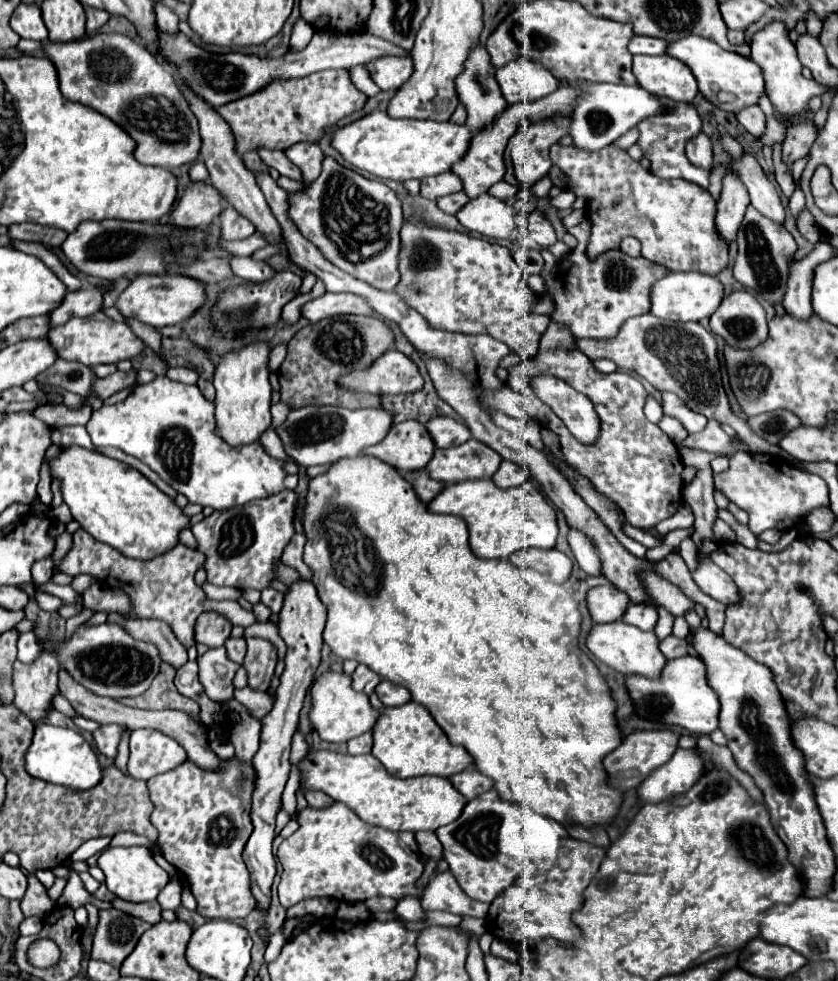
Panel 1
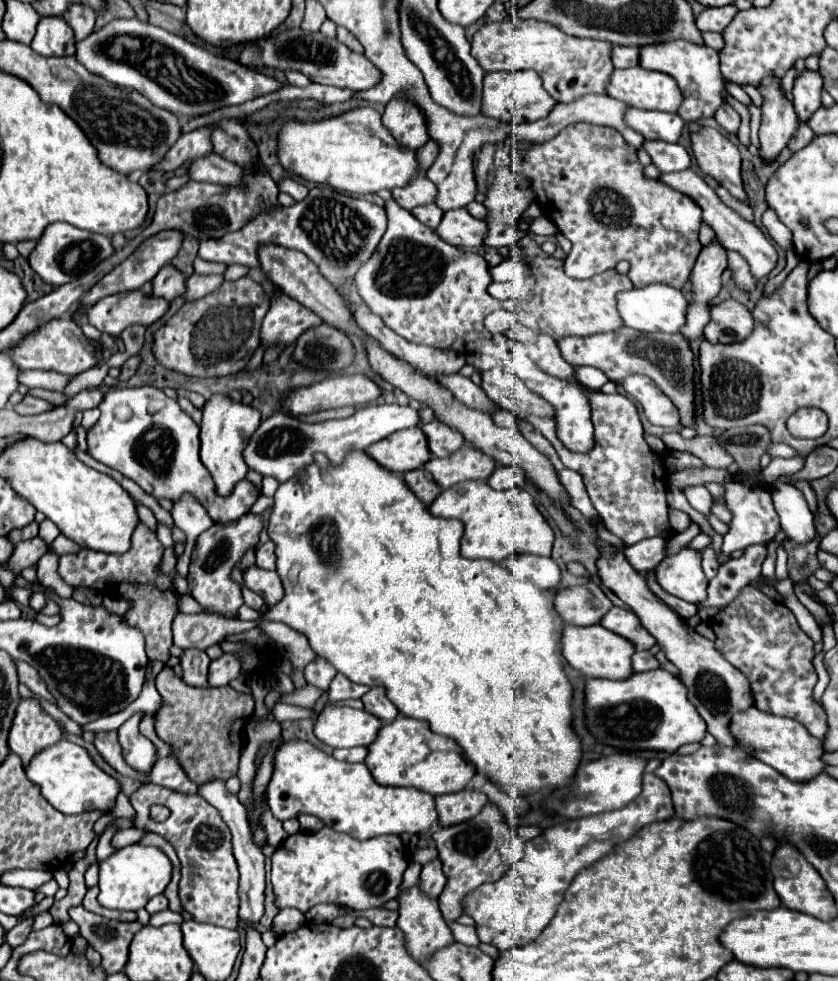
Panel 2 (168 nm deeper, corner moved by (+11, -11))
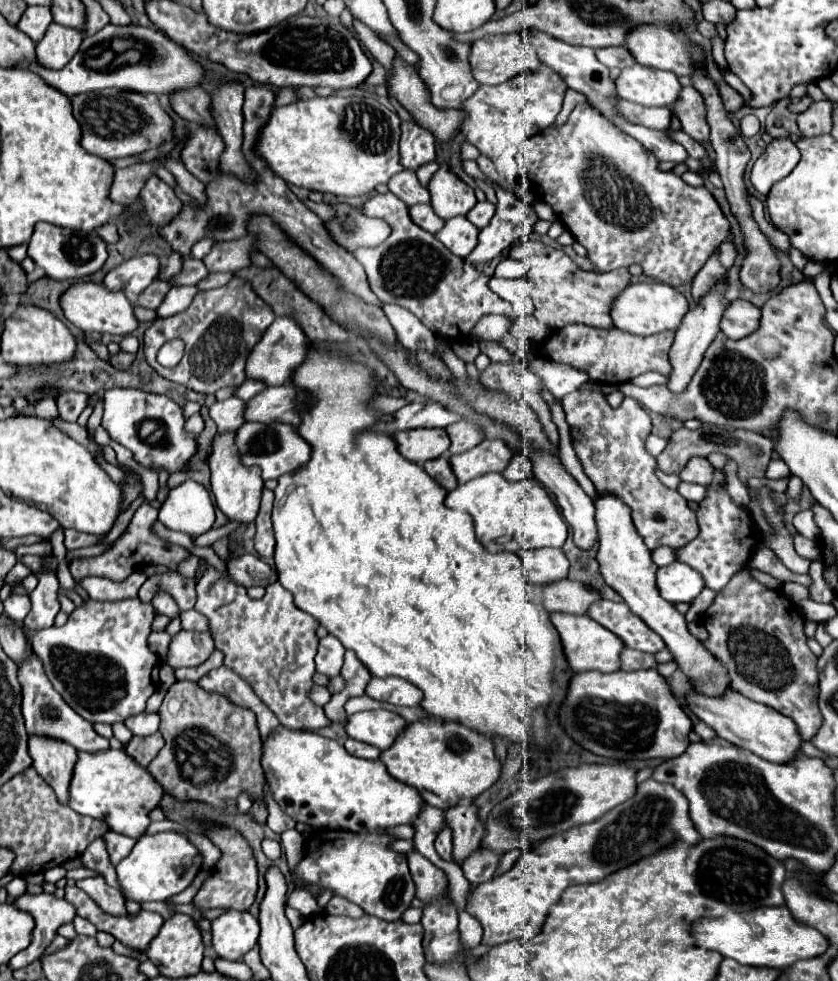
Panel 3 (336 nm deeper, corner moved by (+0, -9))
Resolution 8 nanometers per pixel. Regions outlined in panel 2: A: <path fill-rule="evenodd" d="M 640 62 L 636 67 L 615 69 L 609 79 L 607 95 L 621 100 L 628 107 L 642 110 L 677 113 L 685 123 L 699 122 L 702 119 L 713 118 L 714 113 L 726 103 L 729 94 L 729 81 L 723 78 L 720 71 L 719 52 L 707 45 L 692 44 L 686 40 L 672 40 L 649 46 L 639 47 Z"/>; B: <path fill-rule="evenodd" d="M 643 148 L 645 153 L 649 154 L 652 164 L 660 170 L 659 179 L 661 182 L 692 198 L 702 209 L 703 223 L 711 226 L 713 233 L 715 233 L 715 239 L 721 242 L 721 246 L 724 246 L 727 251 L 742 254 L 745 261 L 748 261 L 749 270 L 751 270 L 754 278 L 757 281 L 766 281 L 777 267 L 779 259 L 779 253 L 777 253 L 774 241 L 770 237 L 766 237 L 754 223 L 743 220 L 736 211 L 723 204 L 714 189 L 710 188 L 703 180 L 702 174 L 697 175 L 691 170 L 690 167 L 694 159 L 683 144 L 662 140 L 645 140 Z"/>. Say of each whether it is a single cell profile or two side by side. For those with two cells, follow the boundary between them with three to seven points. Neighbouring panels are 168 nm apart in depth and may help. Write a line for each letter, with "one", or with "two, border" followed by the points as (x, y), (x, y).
A: two, border (639, 65), (663, 71), (675, 81), (683, 97), (677, 113)
B: two, border (690, 170), (675, 171), (661, 173)

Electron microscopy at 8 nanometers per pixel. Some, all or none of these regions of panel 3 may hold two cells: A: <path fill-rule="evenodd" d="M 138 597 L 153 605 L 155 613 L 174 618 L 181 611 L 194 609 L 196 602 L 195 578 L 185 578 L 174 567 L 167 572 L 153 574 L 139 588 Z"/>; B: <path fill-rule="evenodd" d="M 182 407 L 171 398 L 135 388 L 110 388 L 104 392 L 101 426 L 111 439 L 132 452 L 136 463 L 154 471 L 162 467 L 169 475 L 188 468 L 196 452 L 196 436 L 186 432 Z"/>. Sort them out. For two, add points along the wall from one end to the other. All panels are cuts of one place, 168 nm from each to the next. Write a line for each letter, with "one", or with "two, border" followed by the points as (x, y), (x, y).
A: two, border (150, 603), (151, 597), (156, 592), (165, 590), (172, 597), (180, 611)
B: one

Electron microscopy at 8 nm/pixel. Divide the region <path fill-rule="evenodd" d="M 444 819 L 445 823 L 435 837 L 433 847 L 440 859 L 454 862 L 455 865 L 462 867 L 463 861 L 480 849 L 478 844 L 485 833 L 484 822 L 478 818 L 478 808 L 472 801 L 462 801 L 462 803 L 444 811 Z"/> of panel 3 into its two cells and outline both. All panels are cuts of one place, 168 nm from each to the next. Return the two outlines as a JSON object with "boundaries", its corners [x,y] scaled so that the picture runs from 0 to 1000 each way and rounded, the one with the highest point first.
{"boundaries":[[[[551,817],[530,827],[531,839],[539,845],[539,878],[551,884],[553,878],[570,862],[579,849],[578,838],[570,834],[570,824],[563,817]]],[[[530,839],[526,846],[524,846],[521,853],[517,859],[519,867],[521,869],[525,876],[529,878],[535,877],[539,878],[539,866],[541,866],[541,857],[539,857],[539,845],[535,840]]]]}

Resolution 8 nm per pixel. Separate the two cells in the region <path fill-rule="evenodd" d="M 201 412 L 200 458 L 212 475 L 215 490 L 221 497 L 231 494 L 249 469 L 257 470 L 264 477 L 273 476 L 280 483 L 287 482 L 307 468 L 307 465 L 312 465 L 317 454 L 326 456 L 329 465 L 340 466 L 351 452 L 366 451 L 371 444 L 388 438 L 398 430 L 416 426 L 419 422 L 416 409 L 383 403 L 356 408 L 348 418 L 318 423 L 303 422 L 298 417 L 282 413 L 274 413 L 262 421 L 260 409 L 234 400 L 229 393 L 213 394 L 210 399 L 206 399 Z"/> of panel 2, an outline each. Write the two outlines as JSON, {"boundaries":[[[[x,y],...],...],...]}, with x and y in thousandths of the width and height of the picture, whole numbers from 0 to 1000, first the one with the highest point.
{"boundaries":[[[[273,401],[254,402],[251,407],[246,407],[240,420],[241,427],[237,430],[240,471],[253,484],[259,504],[271,507],[271,504],[276,504],[280,498],[283,491],[290,489],[297,480],[290,461],[292,455],[296,455],[297,446],[304,442],[314,430],[313,421],[310,417],[279,408]]],[[[457,411],[425,416],[415,426],[379,431],[362,430],[352,424],[327,421],[311,430],[308,438],[297,446],[296,455],[292,455],[290,461],[291,470],[297,478],[307,479],[315,486],[326,485],[338,492],[357,483],[366,474],[372,474],[378,463],[389,465],[393,474],[406,475],[419,461],[437,460],[443,453],[463,446],[475,438],[496,434],[499,430],[500,422],[496,417]]]]}

